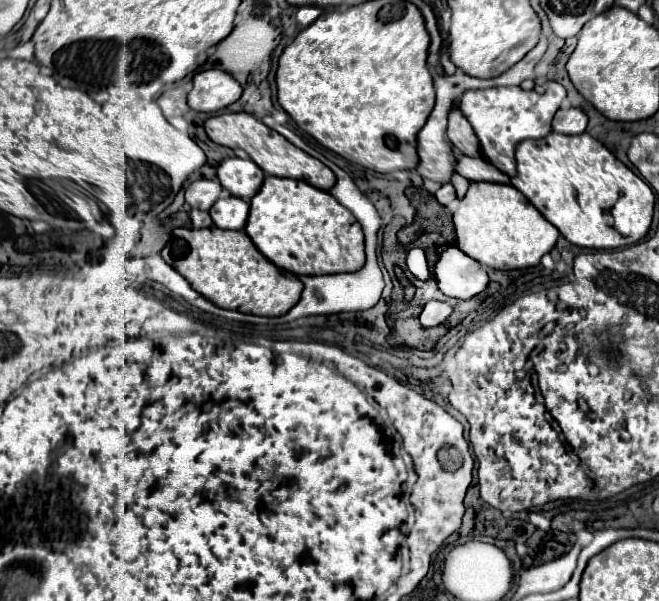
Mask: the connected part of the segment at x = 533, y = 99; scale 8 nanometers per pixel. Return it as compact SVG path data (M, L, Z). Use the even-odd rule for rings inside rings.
M550 82L546 94L540 96L534 90L522 90L520 86L506 86L506 88L492 88L492 90L470 90L464 94L460 102L460 112L472 124L484 158L494 164L498 170L508 174L510 178L516 174L516 160L514 150L522 140L530 138L544 138L552 132L552 118L560 108L566 90L558 82Z

